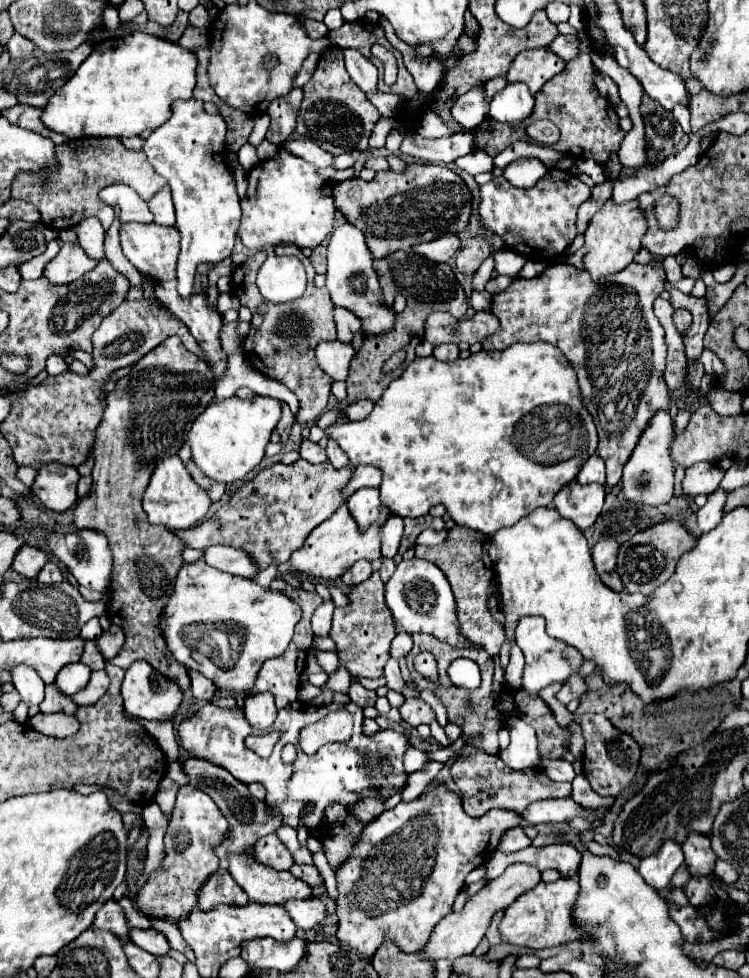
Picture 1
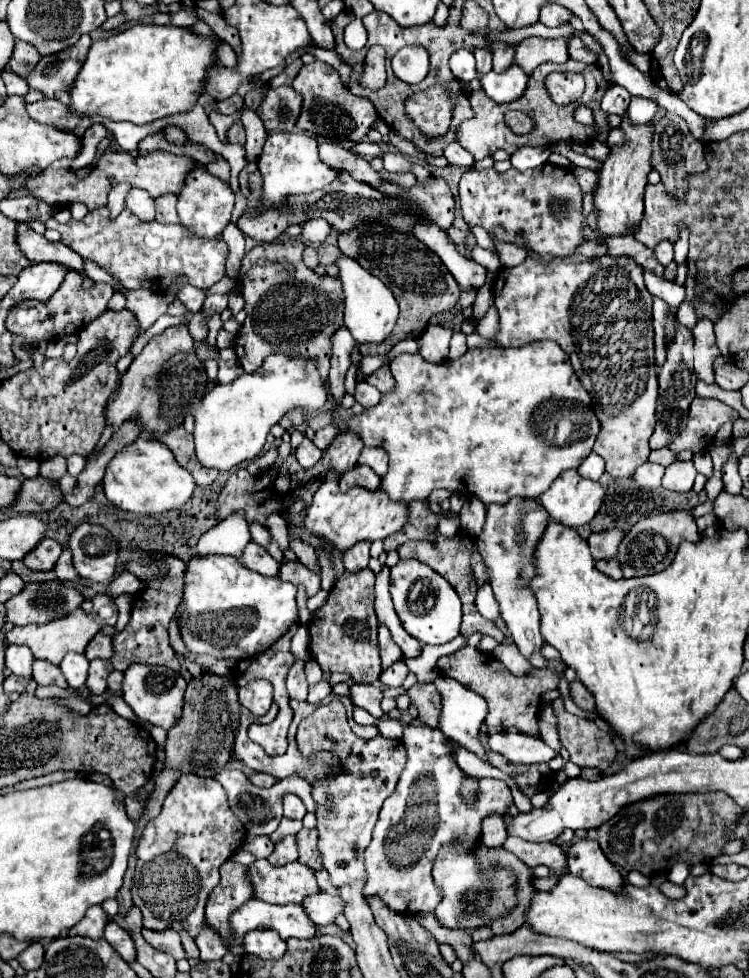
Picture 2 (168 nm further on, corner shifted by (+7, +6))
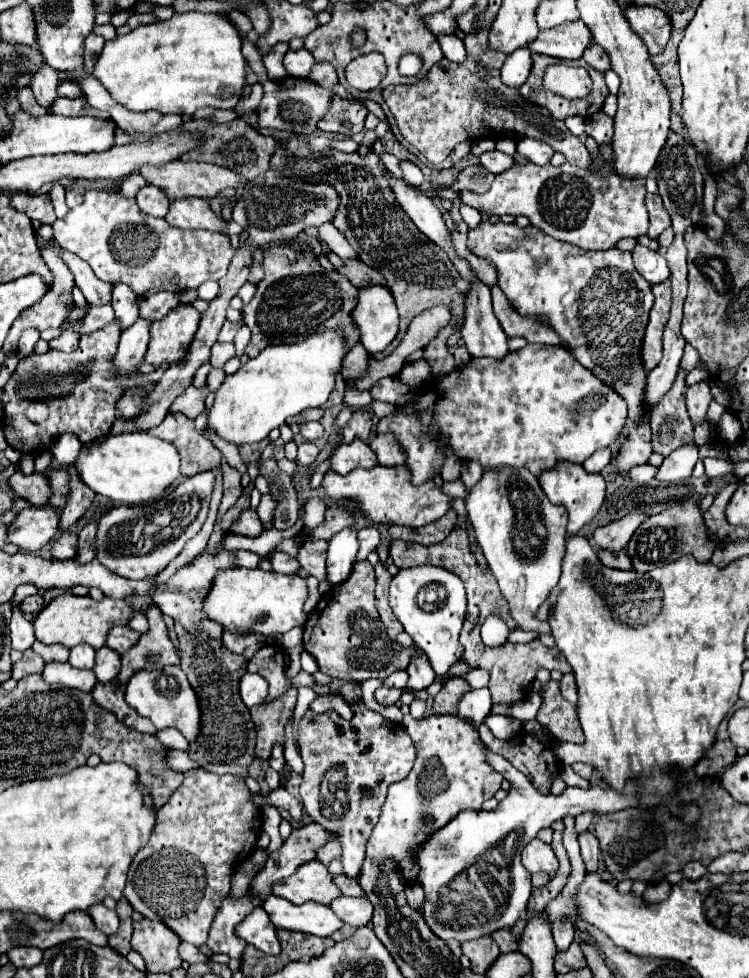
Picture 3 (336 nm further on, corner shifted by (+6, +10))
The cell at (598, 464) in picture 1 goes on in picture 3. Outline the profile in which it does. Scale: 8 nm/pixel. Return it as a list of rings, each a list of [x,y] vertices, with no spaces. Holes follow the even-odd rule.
[[[601,448],[601,450],[593,452],[593,454],[583,462],[583,468],[585,468],[587,472],[601,472],[609,462],[611,462],[611,450],[609,450],[609,448]]]

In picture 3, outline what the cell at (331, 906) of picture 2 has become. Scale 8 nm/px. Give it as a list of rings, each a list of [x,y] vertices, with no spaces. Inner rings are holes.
[[[339,896],[329,904],[329,908],[337,914],[339,920],[343,920],[349,926],[365,926],[371,922],[373,906],[367,898],[349,898],[349,896]]]

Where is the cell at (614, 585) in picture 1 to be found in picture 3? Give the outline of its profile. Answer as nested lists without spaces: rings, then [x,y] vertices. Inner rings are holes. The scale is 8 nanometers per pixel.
[[[599,550],[597,556],[599,556],[599,560],[601,560],[603,566],[617,568],[617,570],[631,570],[631,560],[629,560],[629,556],[627,556],[627,550],[619,550],[619,552]]]

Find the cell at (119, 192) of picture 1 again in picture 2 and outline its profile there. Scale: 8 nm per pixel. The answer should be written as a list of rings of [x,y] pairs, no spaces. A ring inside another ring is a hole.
[[[132,188],[128,198],[126,198],[126,206],[130,212],[134,212],[140,220],[144,222],[152,222],[154,220],[154,214],[156,214],[156,208],[154,208],[154,198],[144,192],[144,190],[138,190],[138,188]]]

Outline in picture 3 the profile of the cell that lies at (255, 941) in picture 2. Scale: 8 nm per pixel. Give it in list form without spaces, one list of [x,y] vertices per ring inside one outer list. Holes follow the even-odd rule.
[[[257,906],[239,926],[237,926],[237,936],[243,938],[247,944],[253,944],[265,954],[277,956],[281,952],[281,942],[277,938],[277,932],[267,916],[267,912]]]

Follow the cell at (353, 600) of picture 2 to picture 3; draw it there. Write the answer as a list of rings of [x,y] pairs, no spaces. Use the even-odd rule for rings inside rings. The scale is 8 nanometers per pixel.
[[[367,560],[357,562],[345,582],[331,586],[331,590],[321,596],[305,622],[303,648],[317,660],[321,672],[345,682],[387,678],[391,672],[407,668],[415,654],[413,648],[401,648],[389,640],[375,610],[375,572]]]

